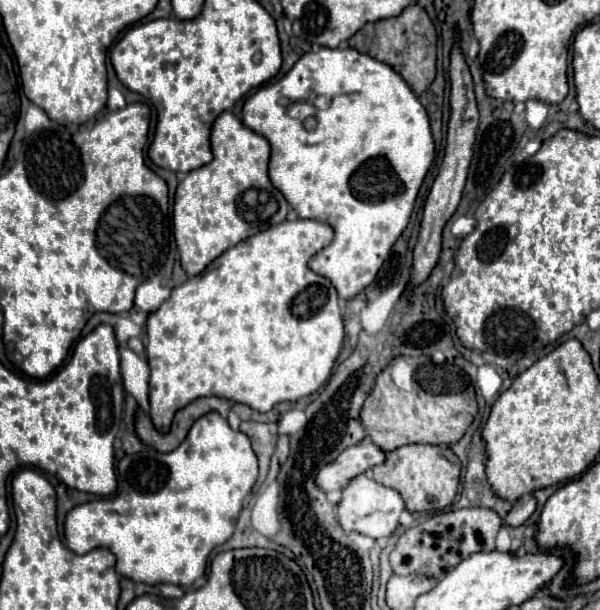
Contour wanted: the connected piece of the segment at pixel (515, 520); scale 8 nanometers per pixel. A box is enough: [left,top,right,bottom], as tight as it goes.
[503,492,537,526]

